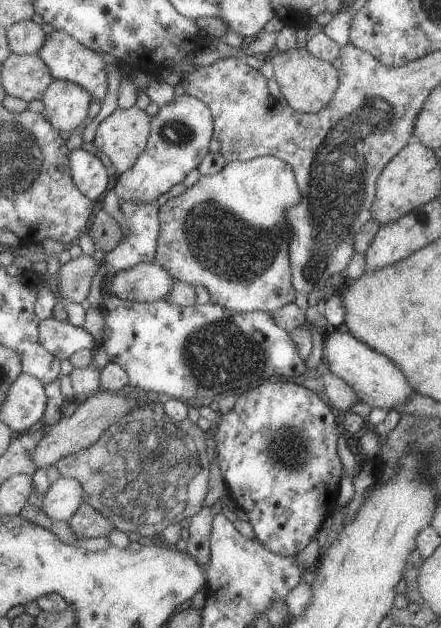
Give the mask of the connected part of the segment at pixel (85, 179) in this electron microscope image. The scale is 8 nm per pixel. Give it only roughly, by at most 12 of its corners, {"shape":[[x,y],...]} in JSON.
{"shape":[[81,149],[69,152],[69,170],[78,191],[96,201],[108,173]]}

